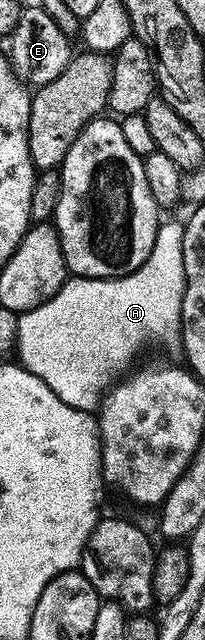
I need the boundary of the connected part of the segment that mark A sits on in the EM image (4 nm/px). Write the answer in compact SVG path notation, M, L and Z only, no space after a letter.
M165 219L163 223L161 223L160 229L156 232L154 250L150 250L150 258L146 258L146 262L142 262L142 266L138 266L138 270L134 270L129 276L115 276L112 280L91 280L85 276L69 278L64 281L64 284L58 290L58 294L54 294L54 298L50 298L45 304L38 306L34 310L19 313L20 321L18 322L18 338L16 339L19 363L38 378L42 378L42 382L46 382L46 386L50 386L50 390L54 390L54 394L58 394L58 398L62 398L62 402L66 402L70 406L74 406L83 412L95 413L97 409L100 408L109 389L125 375L123 372L131 366L132 359L134 359L147 344L173 343L175 345L177 341L179 341L180 315L182 314L182 298L184 297L184 263L182 262L183 237L184 224L181 223L181 221Z

